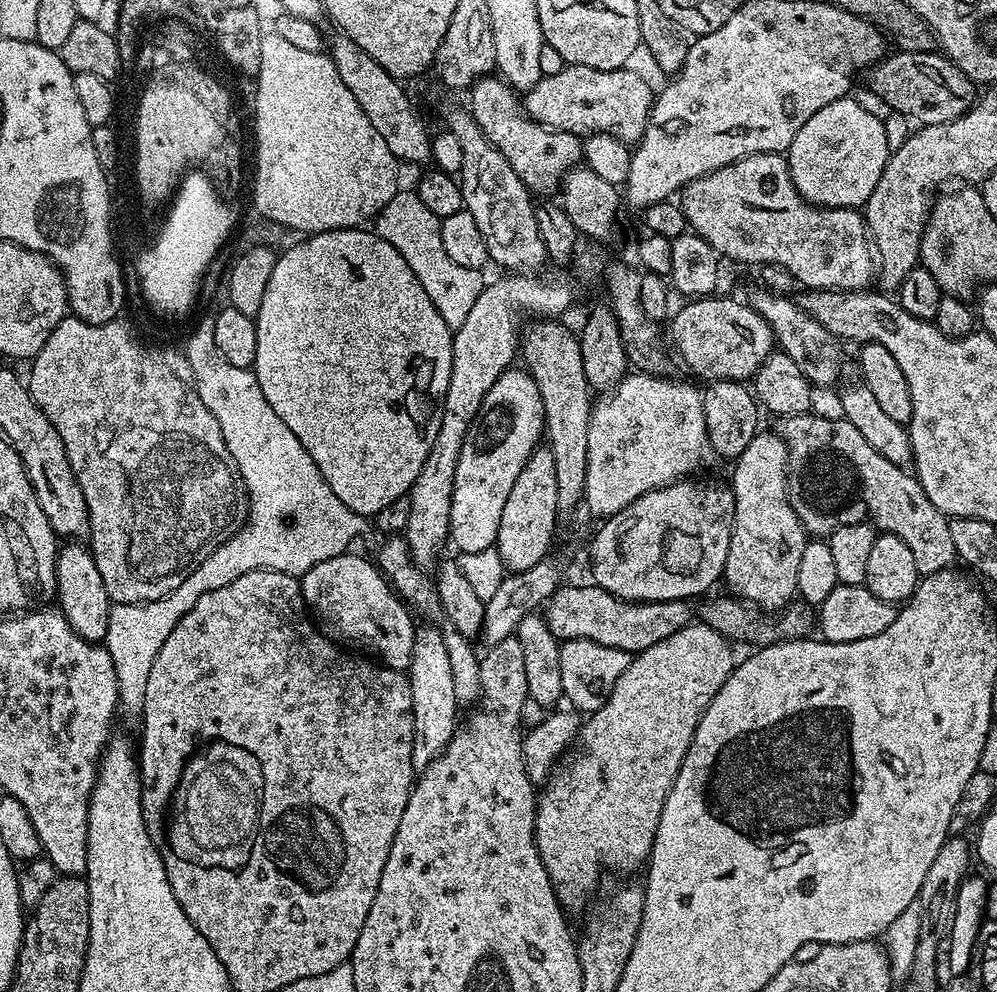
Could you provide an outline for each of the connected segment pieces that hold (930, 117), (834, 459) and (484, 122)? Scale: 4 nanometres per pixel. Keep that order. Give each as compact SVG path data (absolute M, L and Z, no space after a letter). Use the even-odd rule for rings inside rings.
M939 51L902 52L885 55L867 73L868 88L888 108L917 120L917 125L949 124L971 110L978 99L977 85Z
M809 414L785 416L779 424L778 435L788 448L788 501L794 514L798 514L805 533L816 538L827 538L842 526L861 523L865 519L865 508L869 516L867 519L881 533L897 536L906 542L910 554L914 554L914 566L918 566L921 577L953 567L957 563L956 547L950 538L949 517L941 514L934 502L926 498L926 490L922 490L915 475L907 467L882 458L882 454L878 454L874 446L862 438L862 433L851 422Z
M499 75L483 76L472 85L467 96L467 107L483 134L510 162L511 169L529 192L537 197L551 197L548 195L557 191L564 173L581 163L581 137L572 132L555 132L552 128L545 128L537 120L531 120L522 107L521 97Z

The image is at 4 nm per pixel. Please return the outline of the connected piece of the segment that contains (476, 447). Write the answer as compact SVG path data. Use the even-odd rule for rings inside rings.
M510 366L497 378L494 386L486 390L486 398L482 398L482 406L478 406L478 414L462 442L462 454L458 454L448 531L451 547L456 547L457 553L486 550L495 545L496 523L502 518L502 506L506 506L506 498L510 498L510 486L518 482L518 474L522 474L530 454L541 443L543 436L544 407L534 378L523 367Z

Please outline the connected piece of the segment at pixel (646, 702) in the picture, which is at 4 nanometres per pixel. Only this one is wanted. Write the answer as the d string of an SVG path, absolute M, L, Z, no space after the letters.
M699 622L688 624L682 630L678 630L678 634L670 634L670 638L662 638L662 642L654 642L654 646L635 653L630 666L626 666L626 674L622 674L622 678L618 678L618 682L614 682L614 690L610 694L610 698L606 698L604 705L583 721L578 733L578 744L588 748L588 752L574 753L575 751L573 751L553 771L550 779L543 785L542 791L544 793L541 791L536 801L536 849L552 883L552 889L556 891L556 899L559 900L561 908L571 910L571 908L582 907L591 898L592 891L595 890L604 868L609 868L612 872L632 872L635 868L640 867L641 869L648 857L652 855L656 831L662 818L662 806L666 806L666 798L670 794L672 784L678 778L678 770L682 770L682 762L686 758L686 750L690 750L694 730L698 730L698 722L702 718L702 714L706 714L714 694L718 694L718 690L722 690L726 678L730 678L732 673L734 667L732 648L733 645L718 630Z

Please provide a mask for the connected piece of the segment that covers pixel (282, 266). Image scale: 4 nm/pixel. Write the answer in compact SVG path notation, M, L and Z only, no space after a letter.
M363 227L339 228L333 232L318 232L307 238L300 238L293 248L288 248L277 255L274 274L270 274L270 282L266 285L266 294L262 298L262 306L255 316L258 330L258 354L254 371L258 378L258 386L262 394L266 394L266 402L270 402L274 414L290 426L290 434L306 446L306 454L314 458L314 466L322 470L322 478L354 510L359 516L375 518L378 510L390 506L398 498L407 496L414 486L414 478L418 478L418 470L422 470L422 462L426 462L426 454L430 454L430 446L434 446L434 438L440 425L440 409L446 398L446 390L450 386L450 370L452 369L452 337L453 329L442 322L442 314L430 302L430 294L422 290L422 282L414 278L414 270L406 266L406 258L390 246L375 231L363 232Z

